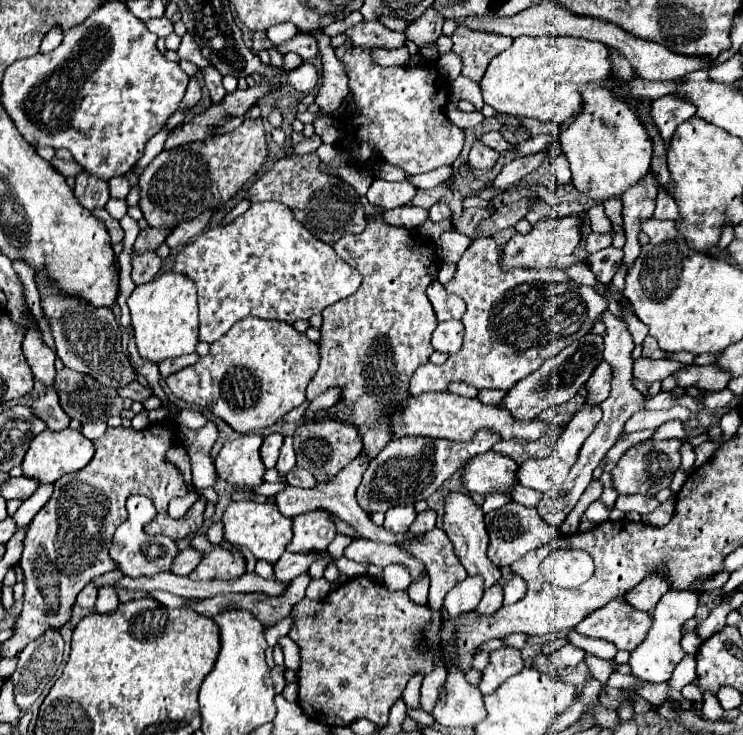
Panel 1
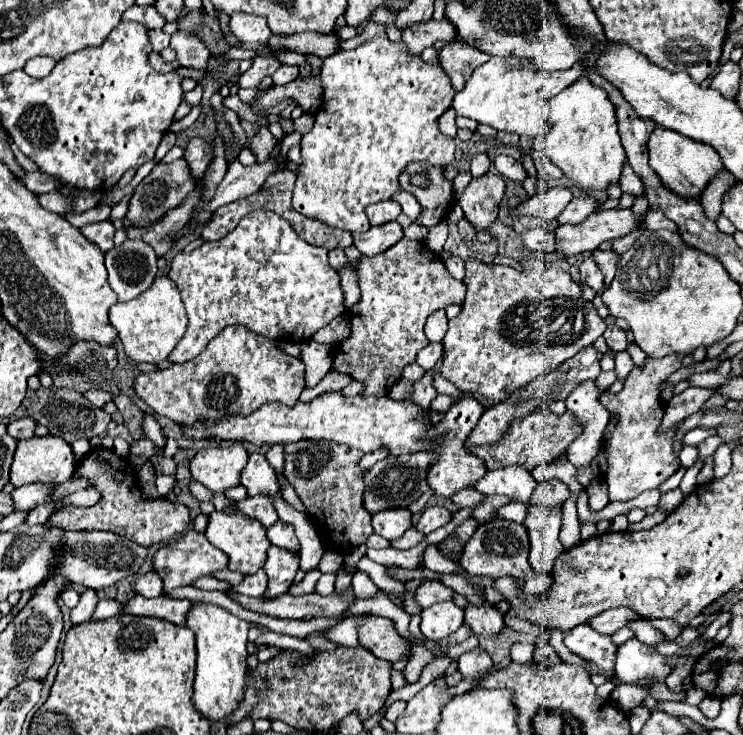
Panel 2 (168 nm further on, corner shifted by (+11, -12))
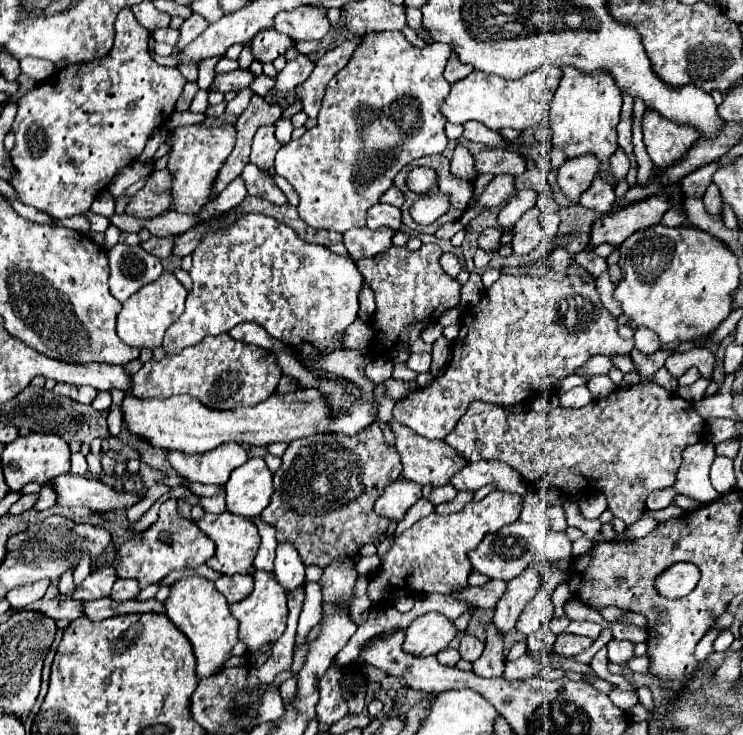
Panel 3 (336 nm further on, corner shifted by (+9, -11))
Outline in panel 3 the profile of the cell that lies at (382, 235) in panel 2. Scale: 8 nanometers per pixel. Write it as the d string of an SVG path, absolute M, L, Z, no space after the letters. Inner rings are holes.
M369 227L363 229L351 229L343 233L343 243L347 247L347 253L353 261L359 261L363 257L375 257L383 253L387 247L391 247L391 237L395 231L389 227L381 227L371 231Z

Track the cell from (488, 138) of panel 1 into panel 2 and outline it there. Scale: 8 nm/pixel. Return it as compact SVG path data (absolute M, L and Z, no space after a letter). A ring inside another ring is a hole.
M479 152L471 158L471 176L483 176L491 166L491 160L485 152Z

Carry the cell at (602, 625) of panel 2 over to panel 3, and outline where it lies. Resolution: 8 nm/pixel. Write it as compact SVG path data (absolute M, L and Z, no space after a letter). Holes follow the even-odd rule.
M571 621L569 627L565 629L565 633L583 635L583 637L591 637L591 639L597 639L599 631L601 631L601 627L597 623L589 623L589 621Z

